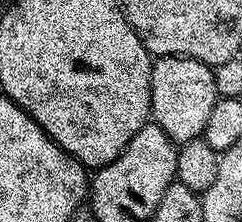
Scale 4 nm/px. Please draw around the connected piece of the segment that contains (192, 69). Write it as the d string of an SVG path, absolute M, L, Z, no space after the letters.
M160 56L152 63L150 83L150 114L153 123L159 124L175 145L197 140L208 126L212 106L220 99L214 81L214 68L187 56Z

